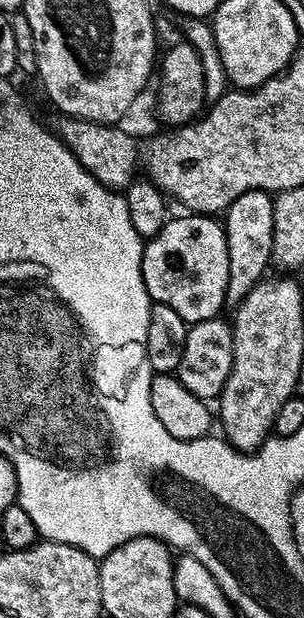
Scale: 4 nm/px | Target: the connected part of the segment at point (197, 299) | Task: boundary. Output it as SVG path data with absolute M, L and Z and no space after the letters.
M195 212L189 213L188 218L168 220L161 231L147 239L142 256L142 276L148 289L148 294L153 303L174 308L178 316L186 323L205 322L217 317L225 309L224 297L226 296L227 276L229 263L227 250L227 236L224 227L212 216L205 216Z

